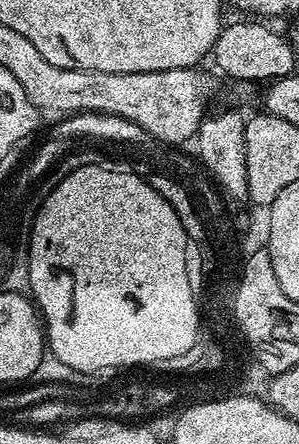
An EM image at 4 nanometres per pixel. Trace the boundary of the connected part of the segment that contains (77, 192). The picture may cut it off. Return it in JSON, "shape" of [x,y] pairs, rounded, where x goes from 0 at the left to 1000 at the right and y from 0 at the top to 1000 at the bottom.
{"shape":[[[348,367],[281,374],[207,403],[194,421],[167,432],[147,453],[130,455],[117,482],[107,534],[94,541],[100,660],[140,707],[144,730],[154,734],[157,784],[194,809],[207,809],[224,824],[247,827],[251,836],[334,845],[344,842],[348,822],[381,827],[401,813],[502,813],[515,800],[569,800],[579,791],[605,795],[609,782],[625,782],[635,770],[656,768],[672,757],[669,723],[642,714],[649,671],[622,615],[629,532],[582,466],[462,392],[428,390],[391,376],[365,376]]]}

